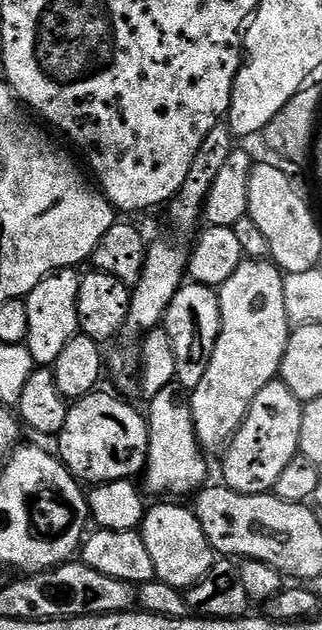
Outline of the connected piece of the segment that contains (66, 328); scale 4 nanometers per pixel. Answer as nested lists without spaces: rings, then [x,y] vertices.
[[[62,268],[45,277],[26,296],[29,310],[29,334],[25,347],[34,358],[36,365],[54,365],[57,354],[65,350],[65,346],[74,336],[80,335],[79,315],[77,314],[77,294],[79,293],[80,273],[75,268]]]

